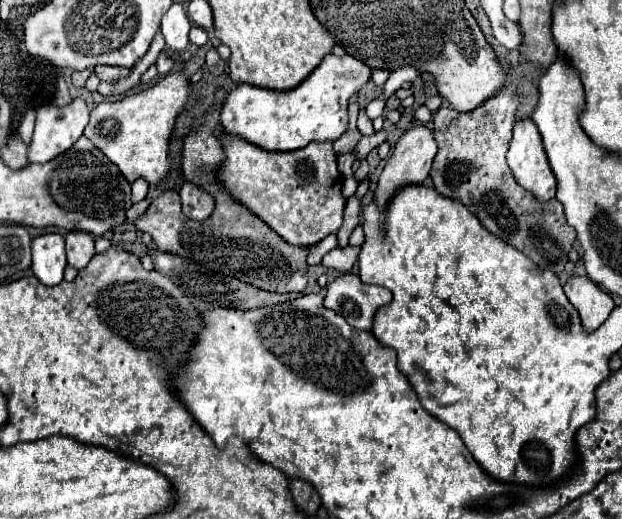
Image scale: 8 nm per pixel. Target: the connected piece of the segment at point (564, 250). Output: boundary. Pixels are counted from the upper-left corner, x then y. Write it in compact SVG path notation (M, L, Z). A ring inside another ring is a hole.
M513 87L503 89L497 97L485 101L481 107L477 107L471 113L457 113L455 109L441 107L433 117L433 135L439 145L439 151L433 159L431 179L433 187L449 199L455 199L463 203L477 219L501 241L513 245L521 253L525 253L533 263L537 263L543 269L549 269L553 273L561 273L563 265L567 263L567 255L571 251L571 245L575 241L575 229L567 225L563 205L557 199L551 199L547 203L539 203L533 199L529 191L525 191L511 175L505 155L511 143L511 131L513 131L513 119L515 119L515 107L517 107L517 95L513 95Z

